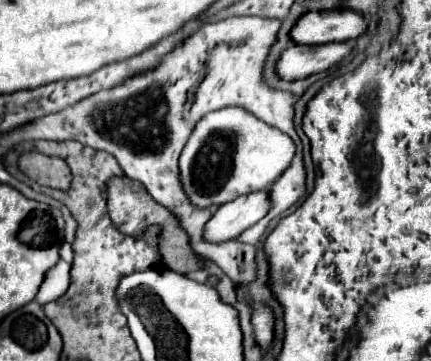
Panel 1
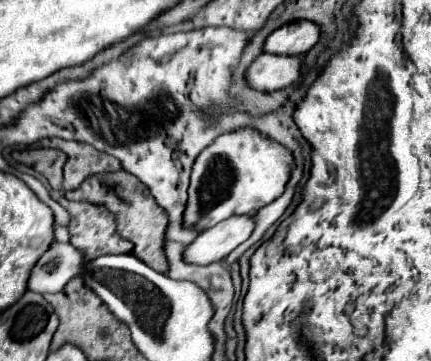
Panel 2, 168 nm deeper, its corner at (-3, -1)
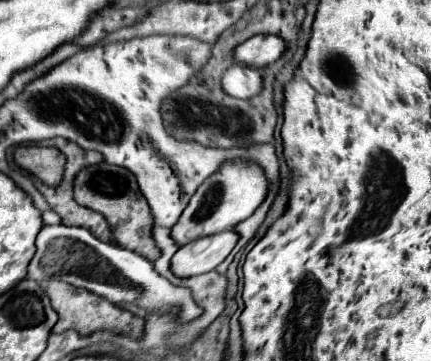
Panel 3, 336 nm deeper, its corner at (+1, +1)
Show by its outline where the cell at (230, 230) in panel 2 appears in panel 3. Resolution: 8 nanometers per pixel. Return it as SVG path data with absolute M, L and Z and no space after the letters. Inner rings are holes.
M233 230L219 232L185 244L171 258L171 272L179 278L191 278L215 270L235 248L239 236Z

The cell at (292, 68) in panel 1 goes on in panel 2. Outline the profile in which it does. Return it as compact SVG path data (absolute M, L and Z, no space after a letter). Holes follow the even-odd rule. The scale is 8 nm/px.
M261 54L247 70L247 82L261 92L273 92L291 86L299 80L303 56Z

